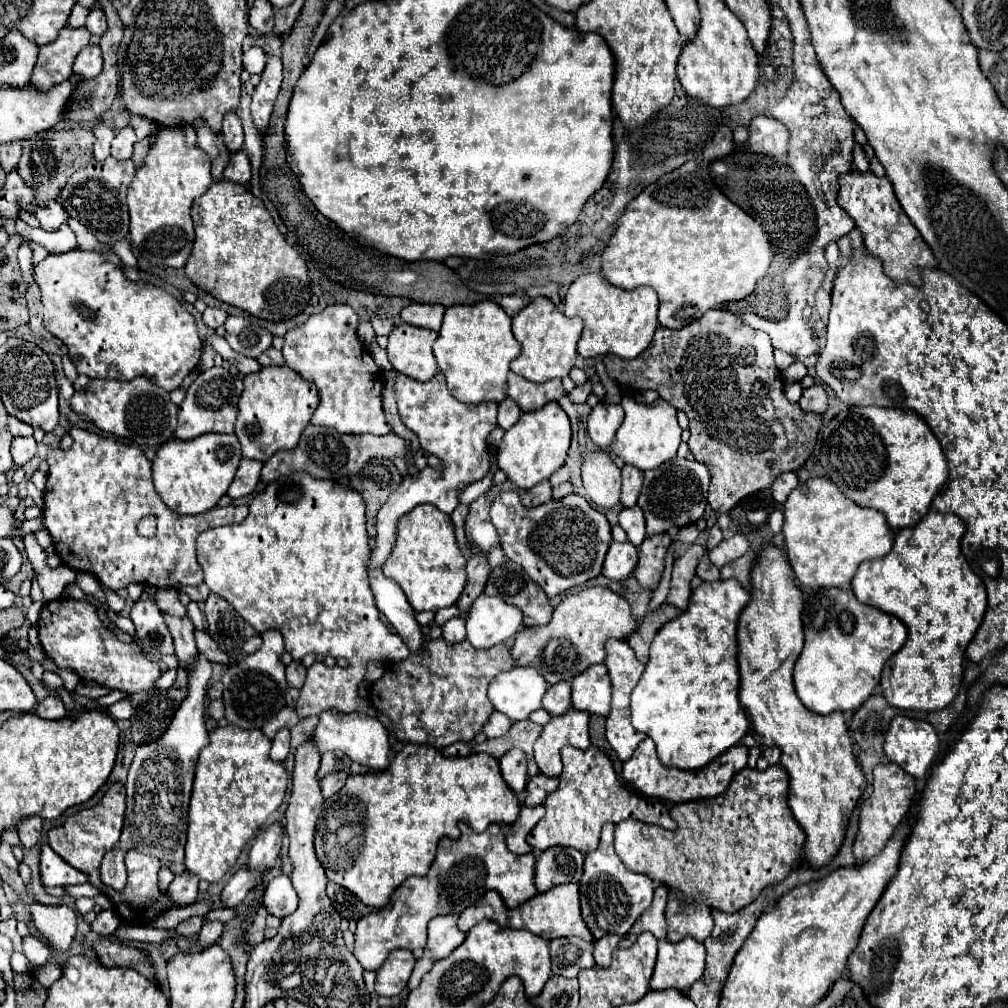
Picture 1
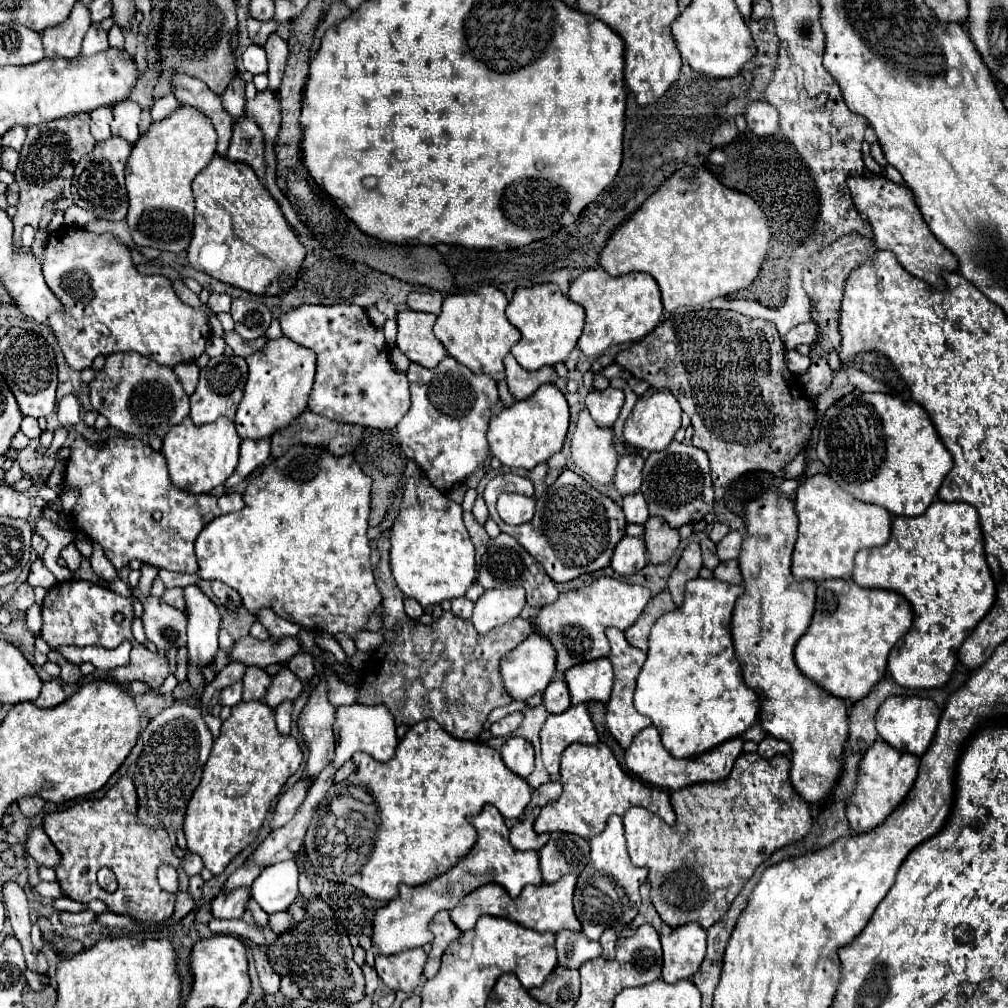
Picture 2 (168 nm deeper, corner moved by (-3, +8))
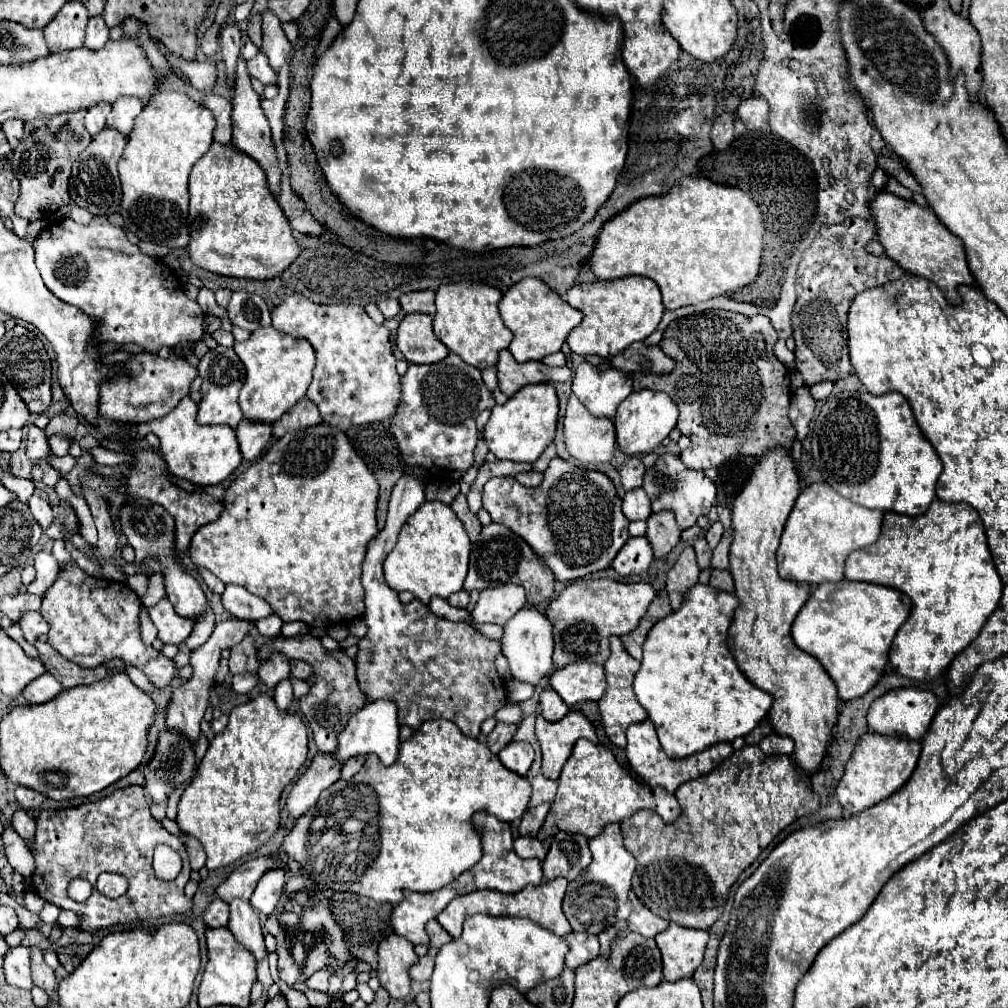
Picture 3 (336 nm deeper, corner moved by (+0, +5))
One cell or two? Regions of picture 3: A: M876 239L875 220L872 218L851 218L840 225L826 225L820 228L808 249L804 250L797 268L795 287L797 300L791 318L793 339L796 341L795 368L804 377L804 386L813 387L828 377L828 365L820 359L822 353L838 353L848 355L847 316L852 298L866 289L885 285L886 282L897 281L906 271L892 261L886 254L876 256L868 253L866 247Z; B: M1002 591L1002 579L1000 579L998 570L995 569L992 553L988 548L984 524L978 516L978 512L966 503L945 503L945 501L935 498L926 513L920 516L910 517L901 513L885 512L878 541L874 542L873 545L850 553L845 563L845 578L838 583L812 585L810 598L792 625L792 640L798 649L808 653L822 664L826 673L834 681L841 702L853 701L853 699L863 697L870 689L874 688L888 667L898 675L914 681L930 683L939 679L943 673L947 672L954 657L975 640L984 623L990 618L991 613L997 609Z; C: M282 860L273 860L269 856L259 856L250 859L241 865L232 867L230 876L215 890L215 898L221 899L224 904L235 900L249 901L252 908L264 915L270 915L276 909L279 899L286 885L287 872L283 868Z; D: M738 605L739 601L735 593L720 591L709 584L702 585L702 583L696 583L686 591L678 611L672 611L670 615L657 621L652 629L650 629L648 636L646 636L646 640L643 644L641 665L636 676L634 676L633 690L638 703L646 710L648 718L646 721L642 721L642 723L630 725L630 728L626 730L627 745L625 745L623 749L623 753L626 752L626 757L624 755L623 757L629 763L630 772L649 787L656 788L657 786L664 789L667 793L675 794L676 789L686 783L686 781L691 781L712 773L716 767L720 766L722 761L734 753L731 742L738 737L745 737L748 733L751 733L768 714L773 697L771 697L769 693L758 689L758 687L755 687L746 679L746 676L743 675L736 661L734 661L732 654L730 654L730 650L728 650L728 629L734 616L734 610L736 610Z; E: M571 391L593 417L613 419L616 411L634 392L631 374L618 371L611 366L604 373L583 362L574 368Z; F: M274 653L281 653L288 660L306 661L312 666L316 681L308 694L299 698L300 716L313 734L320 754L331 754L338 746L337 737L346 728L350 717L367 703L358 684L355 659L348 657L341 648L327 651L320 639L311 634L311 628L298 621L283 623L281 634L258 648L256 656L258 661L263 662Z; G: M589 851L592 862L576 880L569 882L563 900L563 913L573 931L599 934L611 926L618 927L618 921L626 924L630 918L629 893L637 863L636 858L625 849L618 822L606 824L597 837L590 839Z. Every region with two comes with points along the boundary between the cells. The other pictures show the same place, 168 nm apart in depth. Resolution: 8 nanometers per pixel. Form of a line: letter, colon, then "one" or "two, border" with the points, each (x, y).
A: one
B: two, border (844, 578), (890, 586), (910, 599), (910, 613), (897, 629), (888, 649), (889, 666)
C: two, border (282, 866), (269, 869), (257, 881), (249, 900)
D: two, border (648, 717), (659, 745), (672, 758), (687, 756), (718, 742), (730, 743)
E: one
F: two, border (310, 632), (287, 637), (280, 634)
G: one

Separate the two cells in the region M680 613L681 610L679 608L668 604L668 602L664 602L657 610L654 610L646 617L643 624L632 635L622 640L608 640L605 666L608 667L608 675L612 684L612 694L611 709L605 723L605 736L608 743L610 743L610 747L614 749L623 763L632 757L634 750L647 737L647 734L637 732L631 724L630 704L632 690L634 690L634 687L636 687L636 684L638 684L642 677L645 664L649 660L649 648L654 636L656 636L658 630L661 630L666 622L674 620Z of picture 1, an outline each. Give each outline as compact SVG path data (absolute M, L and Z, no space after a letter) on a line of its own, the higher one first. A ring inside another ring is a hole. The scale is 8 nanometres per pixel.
M664 602L657 610L654 610L646 617L643 624L637 628L632 635L627 637L627 642L636 653L636 658L643 662L644 665L649 660L649 648L656 636L658 630L670 620L679 616L681 610Z
M625 638L622 640L608 640L605 666L608 667L608 675L612 684L611 709L605 723L605 736L608 743L610 743L610 747L614 749L621 762L624 763L632 757L634 750L647 737L647 734L637 732L632 726L630 707L632 690L642 677L645 665L636 658L636 653Z

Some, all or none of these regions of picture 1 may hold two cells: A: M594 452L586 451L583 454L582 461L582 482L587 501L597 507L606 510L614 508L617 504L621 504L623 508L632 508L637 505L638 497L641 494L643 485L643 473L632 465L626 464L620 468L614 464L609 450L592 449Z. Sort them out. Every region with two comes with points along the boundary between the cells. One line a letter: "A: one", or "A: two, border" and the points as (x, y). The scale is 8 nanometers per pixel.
A: two, border (621, 470), (621, 492), (619, 498), (621, 503)

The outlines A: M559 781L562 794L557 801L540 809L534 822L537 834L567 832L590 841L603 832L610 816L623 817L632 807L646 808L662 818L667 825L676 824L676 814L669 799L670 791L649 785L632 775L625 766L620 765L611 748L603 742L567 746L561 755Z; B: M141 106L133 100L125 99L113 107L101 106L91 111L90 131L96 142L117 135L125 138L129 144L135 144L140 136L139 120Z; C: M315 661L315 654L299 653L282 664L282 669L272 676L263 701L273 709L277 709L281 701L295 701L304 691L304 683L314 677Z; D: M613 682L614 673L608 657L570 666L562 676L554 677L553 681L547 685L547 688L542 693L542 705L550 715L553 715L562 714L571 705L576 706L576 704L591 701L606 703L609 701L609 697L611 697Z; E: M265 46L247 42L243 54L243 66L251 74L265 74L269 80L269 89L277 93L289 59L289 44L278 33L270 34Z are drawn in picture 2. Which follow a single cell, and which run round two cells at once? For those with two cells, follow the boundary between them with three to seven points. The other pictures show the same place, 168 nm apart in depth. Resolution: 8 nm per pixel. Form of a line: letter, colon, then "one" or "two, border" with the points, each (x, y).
A: one
B: two, border (112, 107), (111, 120), (109, 122), (109, 130), (112, 134)
C: two, border (285, 663), (294, 673), (304, 682)
D: two, border (561, 676), (567, 690), (571, 704)
E: two, border (263, 47), (267, 60), (267, 72)

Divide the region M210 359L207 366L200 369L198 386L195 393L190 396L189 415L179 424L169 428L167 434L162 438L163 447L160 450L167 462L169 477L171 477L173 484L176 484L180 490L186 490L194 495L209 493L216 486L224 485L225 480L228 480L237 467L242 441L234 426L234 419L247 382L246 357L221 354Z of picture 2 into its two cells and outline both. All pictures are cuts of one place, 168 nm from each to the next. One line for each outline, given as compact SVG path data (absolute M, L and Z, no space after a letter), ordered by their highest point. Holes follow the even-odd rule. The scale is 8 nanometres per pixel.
M221 354L210 359L207 366L200 369L198 386L195 393L190 396L189 416L195 425L215 422L220 417L234 421L247 382L248 365L246 357L235 354L231 354L231 356Z
M189 415L179 424L171 426L162 440L163 447L160 451L167 462L171 481L180 490L186 490L186 492L194 495L209 493L216 486L224 485L225 480L228 480L229 476L235 471L235 467L237 467L242 441L234 426L234 421L220 417L215 422L195 425Z

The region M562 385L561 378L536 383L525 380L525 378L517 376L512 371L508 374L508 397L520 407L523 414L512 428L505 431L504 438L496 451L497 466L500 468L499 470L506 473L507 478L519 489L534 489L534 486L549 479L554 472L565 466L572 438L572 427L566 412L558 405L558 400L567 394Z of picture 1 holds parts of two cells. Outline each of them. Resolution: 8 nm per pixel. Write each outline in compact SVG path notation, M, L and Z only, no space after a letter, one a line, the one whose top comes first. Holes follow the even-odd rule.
M508 374L508 397L520 407L522 412L541 410L548 402L558 402L566 393L561 378L553 378L548 382L536 383Z
M548 402L541 410L523 412L512 428L505 431L504 438L497 448L497 466L507 478L522 490L534 489L565 466L570 440L571 422L558 402Z

